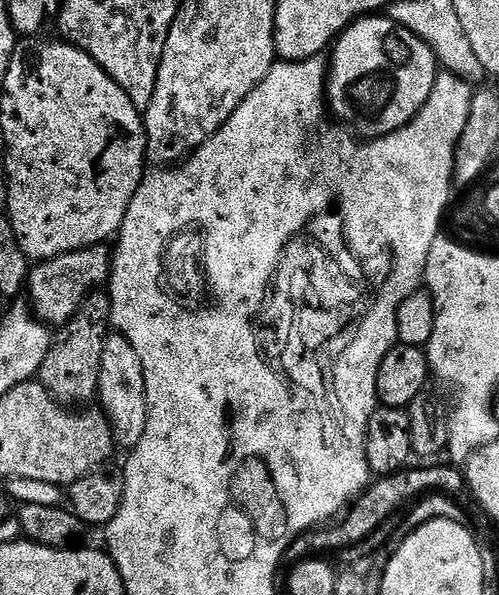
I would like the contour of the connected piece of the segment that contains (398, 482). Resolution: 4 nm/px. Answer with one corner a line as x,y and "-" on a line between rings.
441,462
430,463
433,464
430,468
406,466
399,472
391,473
390,476
374,479
366,487
365,491
356,500
352,501
351,507
340,519
322,527
320,530
305,532
302,536
298,536
296,540
292,541
289,548
285,551
284,563
294,566
302,560
310,559
311,554
317,554
313,552
341,552
344,548
349,548
352,544
357,544
360,540
367,539
372,532
379,531
400,508
406,507
405,509
408,509
414,502
420,501
430,494
444,494
449,498
459,498
457,496
466,495
466,473
452,463
437,463

